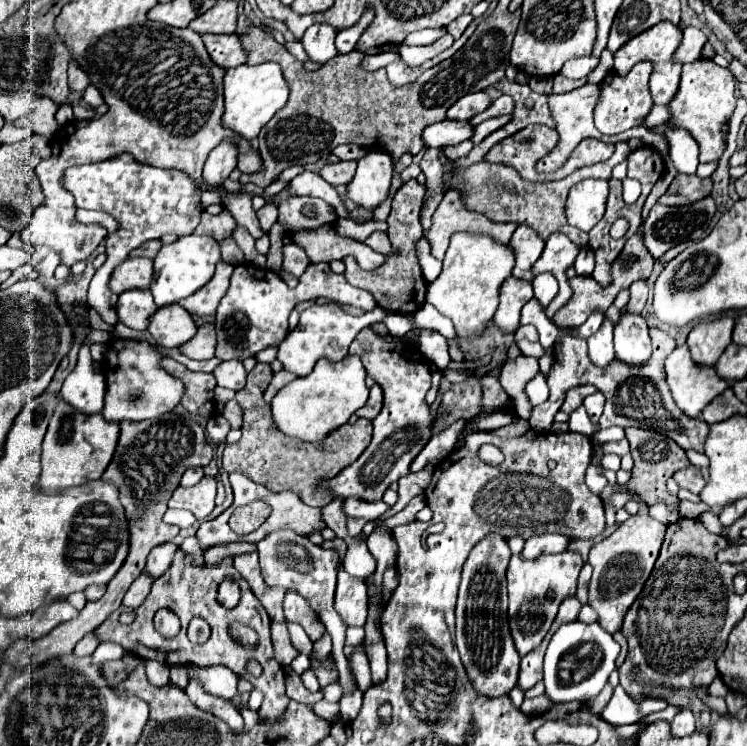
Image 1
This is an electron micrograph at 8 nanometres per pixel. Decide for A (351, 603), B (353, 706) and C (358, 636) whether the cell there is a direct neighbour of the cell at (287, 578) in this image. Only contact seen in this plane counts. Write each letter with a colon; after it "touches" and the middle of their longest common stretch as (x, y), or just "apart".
A: touches (334, 600)
B: touches (350, 691)
C: touches (344, 643)

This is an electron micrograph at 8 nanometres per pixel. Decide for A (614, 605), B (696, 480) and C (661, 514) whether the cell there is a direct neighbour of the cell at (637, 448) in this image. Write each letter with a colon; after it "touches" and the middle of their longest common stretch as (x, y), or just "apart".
A: touches (638, 495)
B: touches (679, 469)
C: touches (665, 504)

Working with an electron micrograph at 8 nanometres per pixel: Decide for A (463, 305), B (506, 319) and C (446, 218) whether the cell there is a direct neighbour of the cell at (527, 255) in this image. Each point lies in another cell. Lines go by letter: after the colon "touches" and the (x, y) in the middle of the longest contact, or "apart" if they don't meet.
A: touches (513, 256)
B: touches (520, 278)
C: touches (512, 234)

